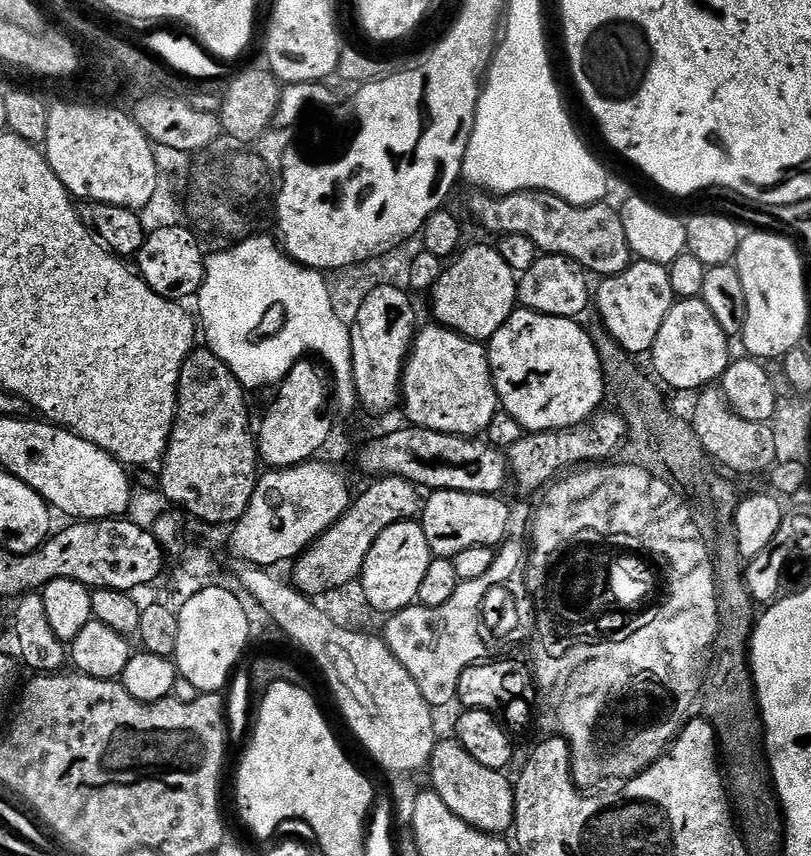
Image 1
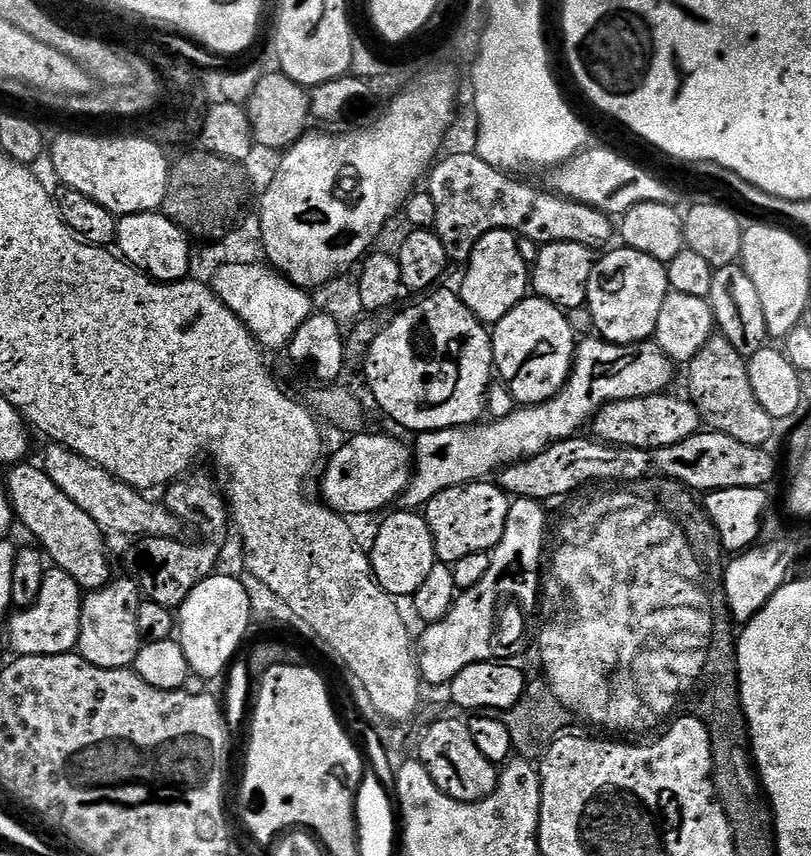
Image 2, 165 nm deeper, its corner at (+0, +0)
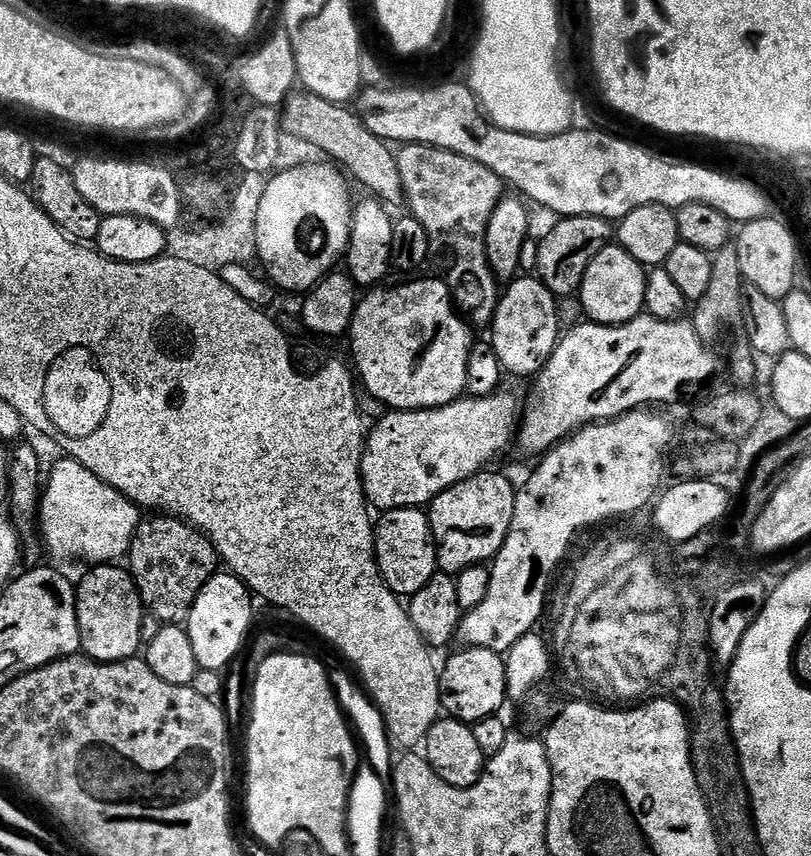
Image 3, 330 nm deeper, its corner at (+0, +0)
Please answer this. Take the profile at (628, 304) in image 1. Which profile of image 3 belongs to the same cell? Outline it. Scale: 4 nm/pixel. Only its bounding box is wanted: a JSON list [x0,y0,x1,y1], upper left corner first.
[578,242,648,324]

